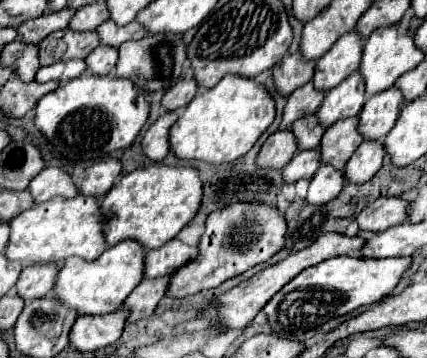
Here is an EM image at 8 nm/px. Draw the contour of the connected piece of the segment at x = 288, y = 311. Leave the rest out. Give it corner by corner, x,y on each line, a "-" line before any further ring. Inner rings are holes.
335,256
329,258
317,266
311,266
307,270
303,270
301,274
297,274
291,282
287,282
263,308
265,314
269,316
269,324
273,328
275,334
285,336
285,338
297,338
297,330
299,334
305,334
321,324
325,324
327,320
335,318
335,316
343,316
353,312
359,306
369,306
373,302
379,302
381,298
389,296
395,286
401,282
401,278
405,276
405,272
411,268
411,256
409,258
361,258
361,256

